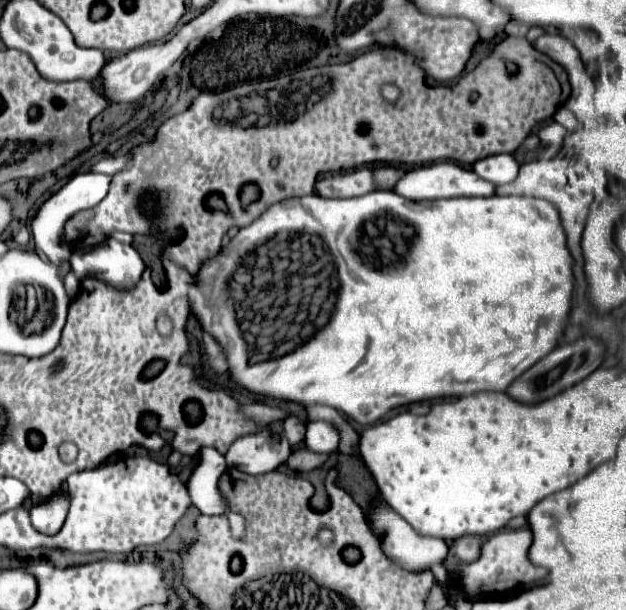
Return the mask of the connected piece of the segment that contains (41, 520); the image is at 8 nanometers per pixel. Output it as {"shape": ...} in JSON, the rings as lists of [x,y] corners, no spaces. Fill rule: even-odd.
{"shape":[[[62,486],[56,488],[42,504],[32,506],[30,514],[34,528],[44,534],[56,534],[66,520],[68,506],[70,506],[70,494]]]}

